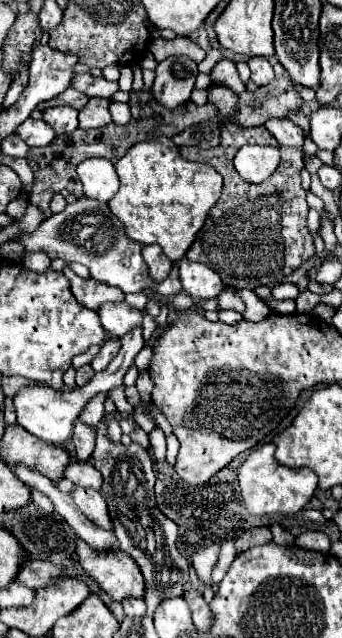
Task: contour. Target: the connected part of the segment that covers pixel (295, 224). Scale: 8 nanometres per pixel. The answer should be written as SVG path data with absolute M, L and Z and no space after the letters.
M223 121L221 143L213 149L201 151L195 147L181 147L181 157L197 163L209 163L223 175L223 193L215 207L209 211L209 217L201 231L197 233L193 245L187 251L187 259L205 263L213 267L227 287L235 289L255 289L259 285L275 287L285 281L303 261L315 255L315 245L305 229L305 217L309 213L305 191L301 187L301 169L303 153L297 147L281 149L281 165L277 171L263 183L247 183L233 169L233 157L239 147L257 143L257 145L277 145L273 135L259 127L239 127L237 123Z

